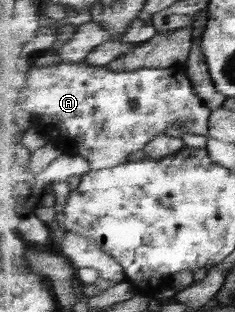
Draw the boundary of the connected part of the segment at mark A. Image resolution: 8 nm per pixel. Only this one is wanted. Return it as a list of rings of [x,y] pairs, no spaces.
[[[85,61],[80,64],[67,64],[60,63],[57,66],[47,66],[46,68],[36,68],[33,64],[28,66],[29,78],[27,78],[27,86],[21,89],[20,98],[17,103],[21,104],[23,111],[30,116],[35,115],[35,130],[37,131],[37,139],[47,139],[48,141],[56,144],[56,146],[64,154],[79,155],[87,159],[92,166],[93,170],[99,170],[102,168],[113,168],[120,164],[125,164],[129,154],[138,150],[145,151],[147,148],[147,142],[151,142],[153,138],[157,136],[173,136],[173,138],[183,138],[185,134],[199,134],[205,135],[209,133],[210,117],[212,111],[203,104],[203,100],[197,96],[194,86],[191,86],[190,78],[187,78],[188,74],[183,76],[183,72],[177,68],[177,66],[171,66],[171,68],[143,68],[135,70],[133,72],[113,72],[105,67],[98,67],[95,65],[89,65]]]

